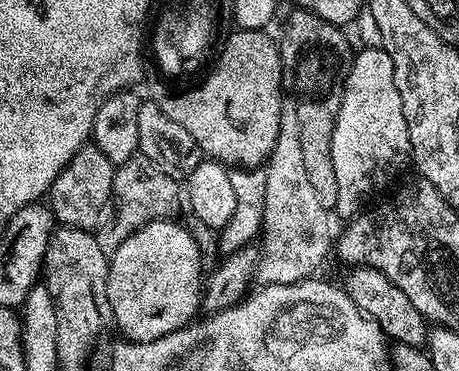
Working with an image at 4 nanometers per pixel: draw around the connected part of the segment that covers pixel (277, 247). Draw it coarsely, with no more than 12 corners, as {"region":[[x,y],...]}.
{"region":[[285,100],[256,277],[307,281],[334,245]]}

